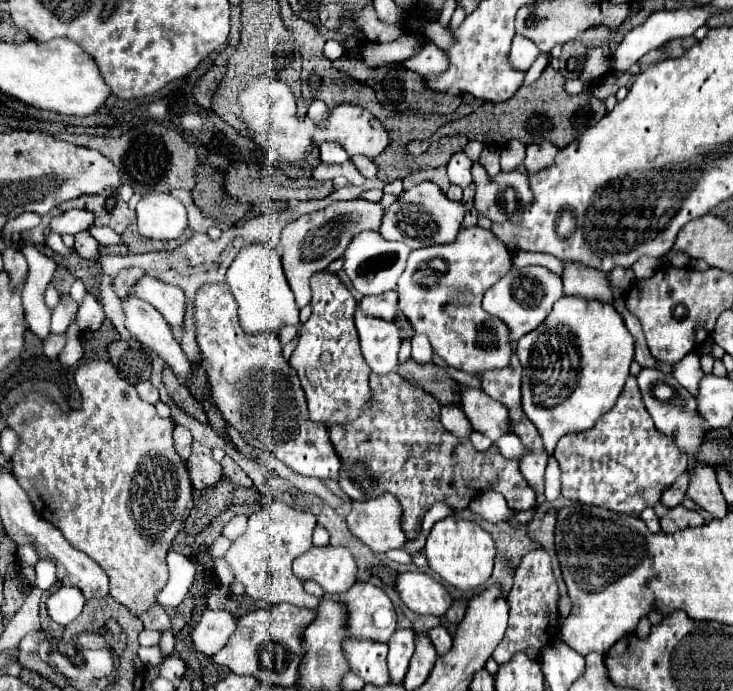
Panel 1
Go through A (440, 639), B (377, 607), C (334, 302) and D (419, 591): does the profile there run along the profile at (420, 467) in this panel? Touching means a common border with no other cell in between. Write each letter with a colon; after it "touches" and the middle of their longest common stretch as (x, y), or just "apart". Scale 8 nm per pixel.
A: apart
B: apart
C: touches (362, 410)
D: apart

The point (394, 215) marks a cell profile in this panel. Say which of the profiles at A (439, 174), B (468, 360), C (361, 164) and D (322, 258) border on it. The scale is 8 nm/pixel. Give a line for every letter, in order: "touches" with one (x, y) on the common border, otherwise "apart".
A: touches (428, 181)
B: touches (440, 244)
C: apart
D: touches (381, 219)

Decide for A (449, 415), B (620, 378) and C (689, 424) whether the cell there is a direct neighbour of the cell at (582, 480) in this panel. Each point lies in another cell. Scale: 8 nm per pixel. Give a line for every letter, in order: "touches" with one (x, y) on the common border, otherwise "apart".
A: apart
B: touches (595, 423)
C: touches (655, 425)

